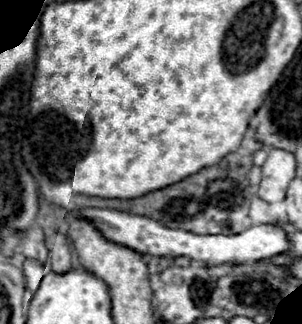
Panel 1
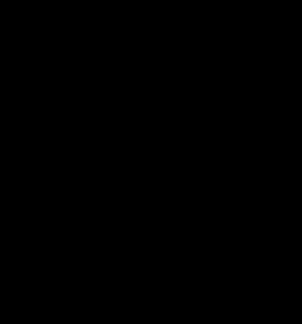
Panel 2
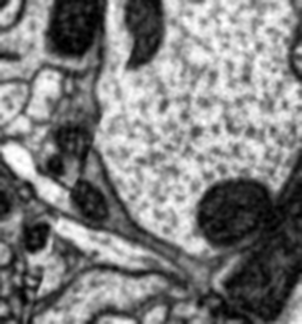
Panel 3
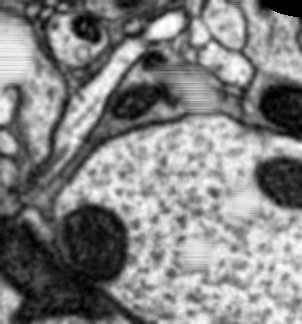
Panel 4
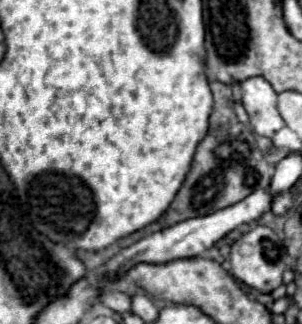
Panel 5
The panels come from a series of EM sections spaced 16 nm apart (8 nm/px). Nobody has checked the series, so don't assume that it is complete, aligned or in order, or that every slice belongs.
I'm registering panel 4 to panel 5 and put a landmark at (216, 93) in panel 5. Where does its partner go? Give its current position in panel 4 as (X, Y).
(230, 111)

